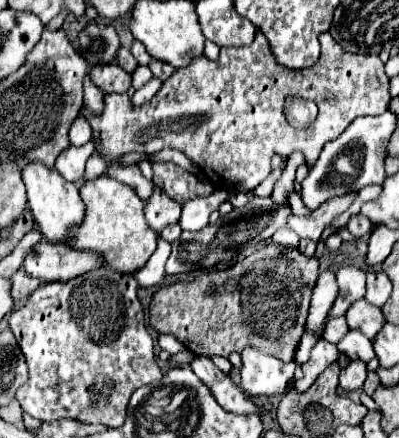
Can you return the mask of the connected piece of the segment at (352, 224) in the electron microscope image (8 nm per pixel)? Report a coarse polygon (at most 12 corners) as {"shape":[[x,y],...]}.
{"shape":[[364,215],[350,217],[346,229],[354,237],[370,233],[370,221]]}

